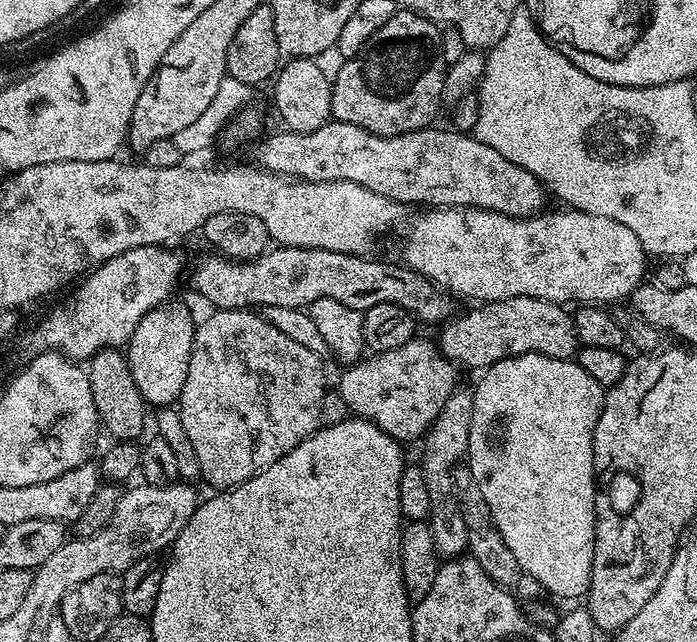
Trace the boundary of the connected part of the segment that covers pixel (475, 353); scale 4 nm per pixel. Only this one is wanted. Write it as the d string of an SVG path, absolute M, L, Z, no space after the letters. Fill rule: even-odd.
M529 296L490 300L472 306L469 312L461 311L447 321L439 329L438 347L446 359L461 369L483 370L506 358L522 354L542 354L570 360L577 355L578 341L573 313L568 311L563 304Z

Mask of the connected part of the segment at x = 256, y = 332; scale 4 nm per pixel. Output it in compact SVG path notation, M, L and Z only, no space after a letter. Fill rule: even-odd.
M222 308L213 311L211 313L213 316L206 317L204 321L201 319L197 323L192 357L190 358L190 370L186 374L186 386L182 386L182 394L178 401L182 426L185 427L190 445L194 448L195 457L198 458L202 480L213 484L213 489L216 490L231 490L242 482L254 478L259 472L266 470L274 462L278 462L278 458L290 454L290 450L294 450L294 446L301 444L308 436L313 436L321 427L322 400L326 391L324 364L320 361L321 353L306 350L306 346L298 346L298 342L294 342L294 338L286 338L286 334L282 334L282 330L270 326L270 322L264 319L263 315L256 313L255 316L253 312L255 311L242 308Z

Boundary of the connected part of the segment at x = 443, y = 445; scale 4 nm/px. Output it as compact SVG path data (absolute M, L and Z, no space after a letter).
M457 390L450 394L446 406L423 437L424 461L422 467L426 478L426 490L430 490L432 514L430 527L434 534L434 546L444 558L459 558L469 551L466 525L459 510L453 471L467 457L470 442L470 422L474 422L474 398L472 392Z

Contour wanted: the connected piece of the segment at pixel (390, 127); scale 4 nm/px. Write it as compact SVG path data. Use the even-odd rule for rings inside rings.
M398 10L357 56L345 59L332 80L332 120L362 126L379 136L429 127L444 95L441 29L417 12Z

